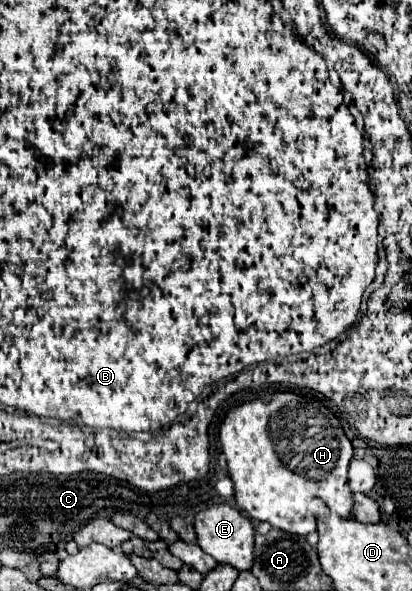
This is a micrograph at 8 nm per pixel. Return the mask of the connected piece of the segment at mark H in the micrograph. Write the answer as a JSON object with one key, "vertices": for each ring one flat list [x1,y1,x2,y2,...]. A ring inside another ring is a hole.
{"vertices":[[278,392,270,402,240,404,226,414,220,426,220,442,228,458,236,506,248,518,268,522,290,534,308,536,316,532,316,518,308,512,308,502,314,498,320,498,344,518,352,516,354,498,348,488,348,464,354,448,338,418,318,400]]}

